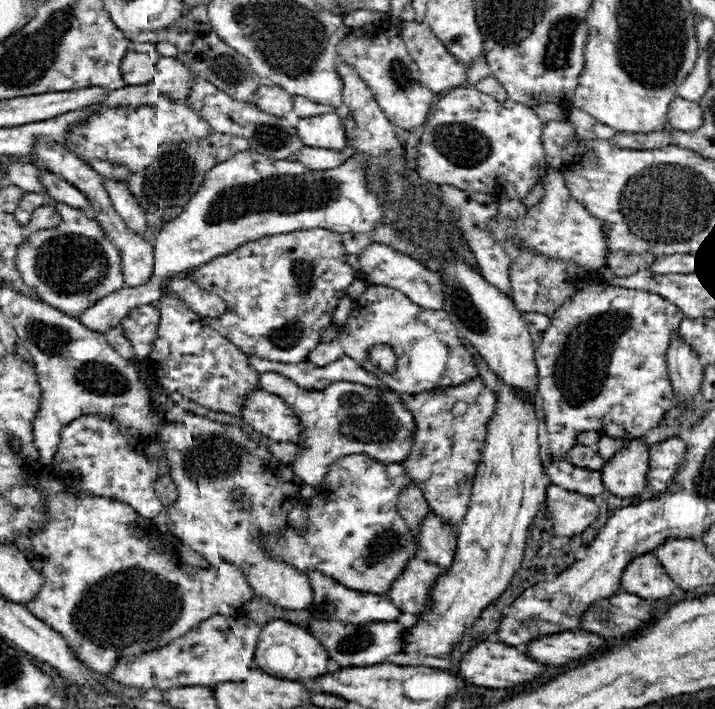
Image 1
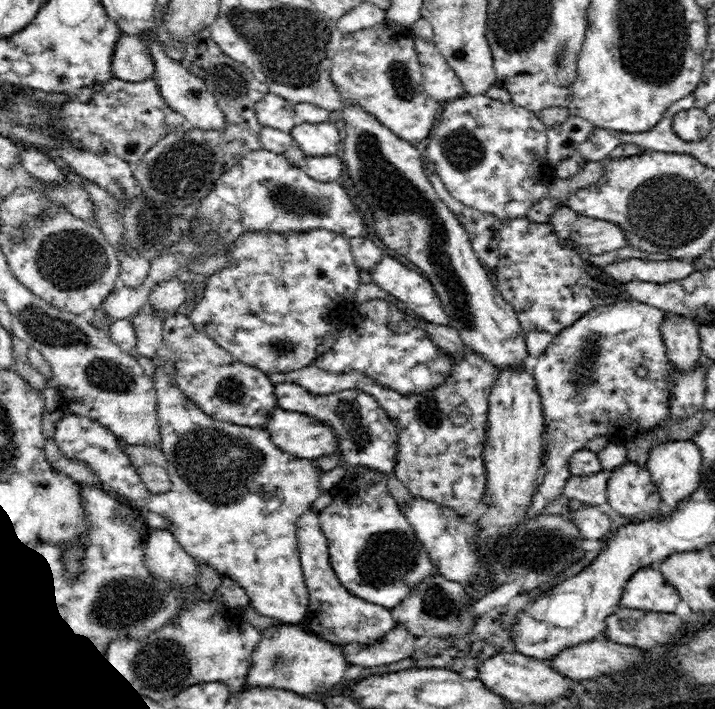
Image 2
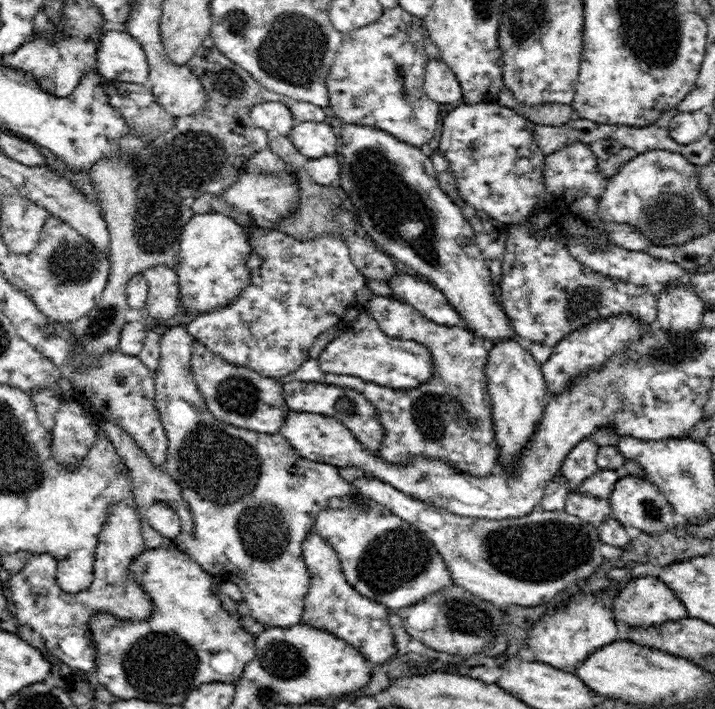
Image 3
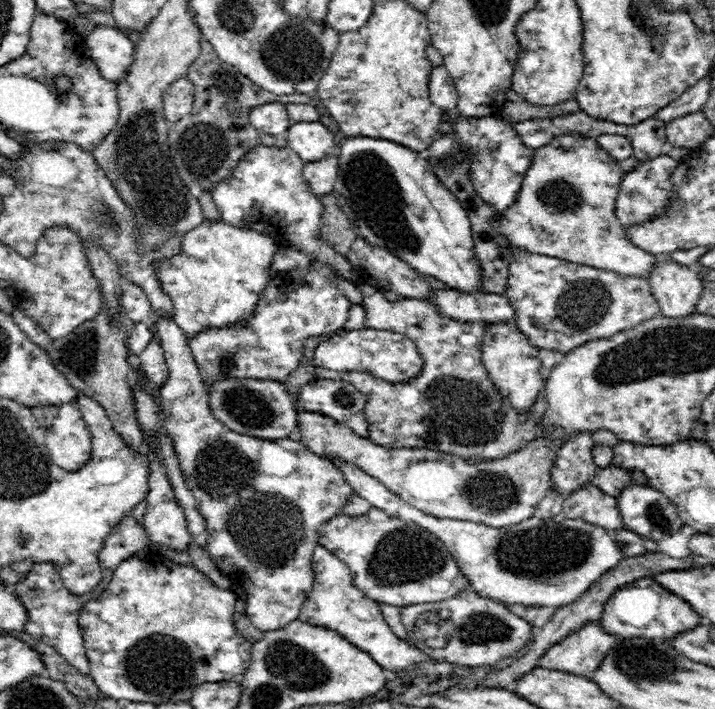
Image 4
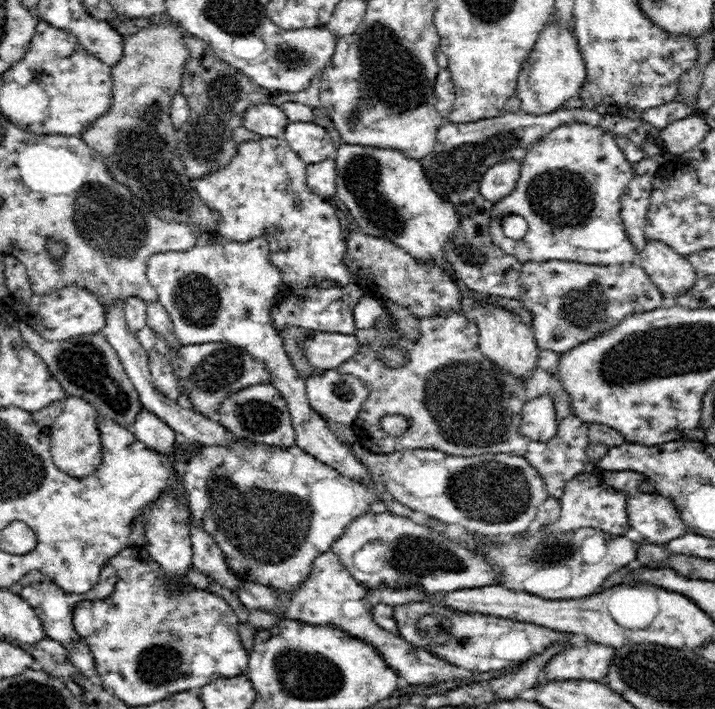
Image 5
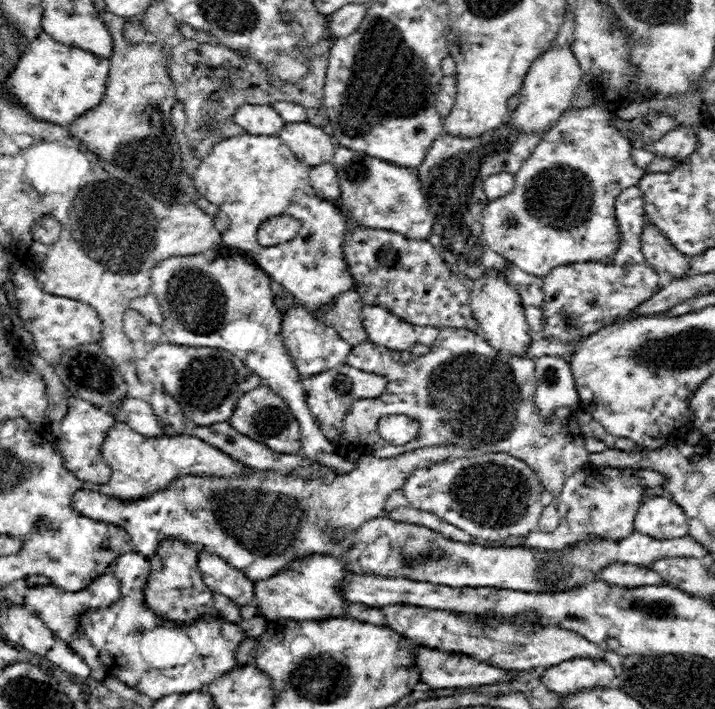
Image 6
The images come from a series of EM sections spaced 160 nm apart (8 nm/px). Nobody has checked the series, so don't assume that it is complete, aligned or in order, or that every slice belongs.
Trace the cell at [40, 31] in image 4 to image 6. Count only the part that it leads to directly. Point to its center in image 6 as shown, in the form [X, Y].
[56, 81]

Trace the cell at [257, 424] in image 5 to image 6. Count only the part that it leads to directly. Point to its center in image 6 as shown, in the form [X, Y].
[261, 414]

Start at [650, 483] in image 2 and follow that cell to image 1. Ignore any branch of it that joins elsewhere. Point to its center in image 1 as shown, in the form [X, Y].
[626, 475]

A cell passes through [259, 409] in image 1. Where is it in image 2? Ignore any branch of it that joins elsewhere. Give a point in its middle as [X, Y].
[292, 431]

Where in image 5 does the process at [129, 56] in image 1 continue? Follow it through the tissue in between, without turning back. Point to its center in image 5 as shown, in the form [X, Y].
[63, 8]

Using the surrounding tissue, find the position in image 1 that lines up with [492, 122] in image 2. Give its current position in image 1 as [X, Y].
[491, 116]

